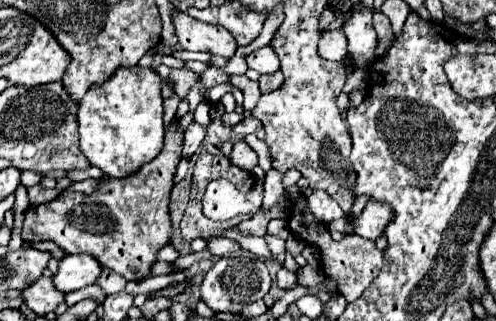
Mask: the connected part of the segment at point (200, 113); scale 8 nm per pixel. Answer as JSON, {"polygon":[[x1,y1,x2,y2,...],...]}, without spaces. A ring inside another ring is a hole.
{"polygon":[[200,103,194,112,194,121,202,126,208,126,211,121,209,110,210,105,208,103]]}

